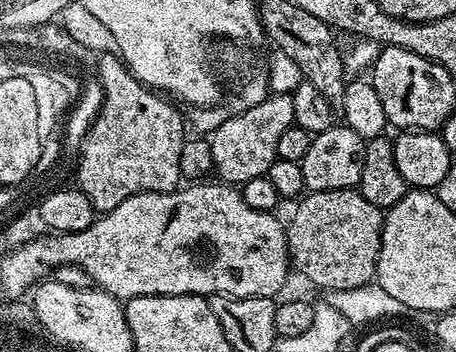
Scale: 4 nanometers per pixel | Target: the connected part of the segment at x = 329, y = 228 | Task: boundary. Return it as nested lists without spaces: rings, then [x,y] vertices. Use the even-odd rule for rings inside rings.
[[[329,190],[328,192],[312,192],[298,201],[295,213],[291,216],[291,224],[286,225],[287,255],[290,263],[308,280],[319,288],[327,288],[328,293],[360,288],[375,280],[375,267],[381,246],[381,230],[384,213],[369,202],[358,190]]]

